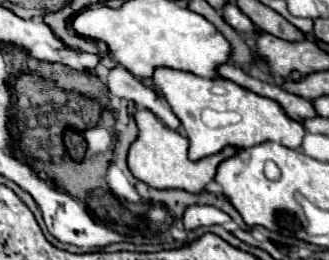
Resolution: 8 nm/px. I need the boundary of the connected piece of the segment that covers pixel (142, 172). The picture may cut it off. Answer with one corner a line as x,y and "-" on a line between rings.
138,109
134,113
136,125
138,125
138,139
130,145
128,151
128,167
140,181
148,183
154,189
184,189
190,193
200,193
208,181
214,179
216,167
220,161
228,159
228,155
234,155
234,147
226,147
216,155
202,157
200,161
188,159
188,139
182,137
178,131
166,127
152,111

